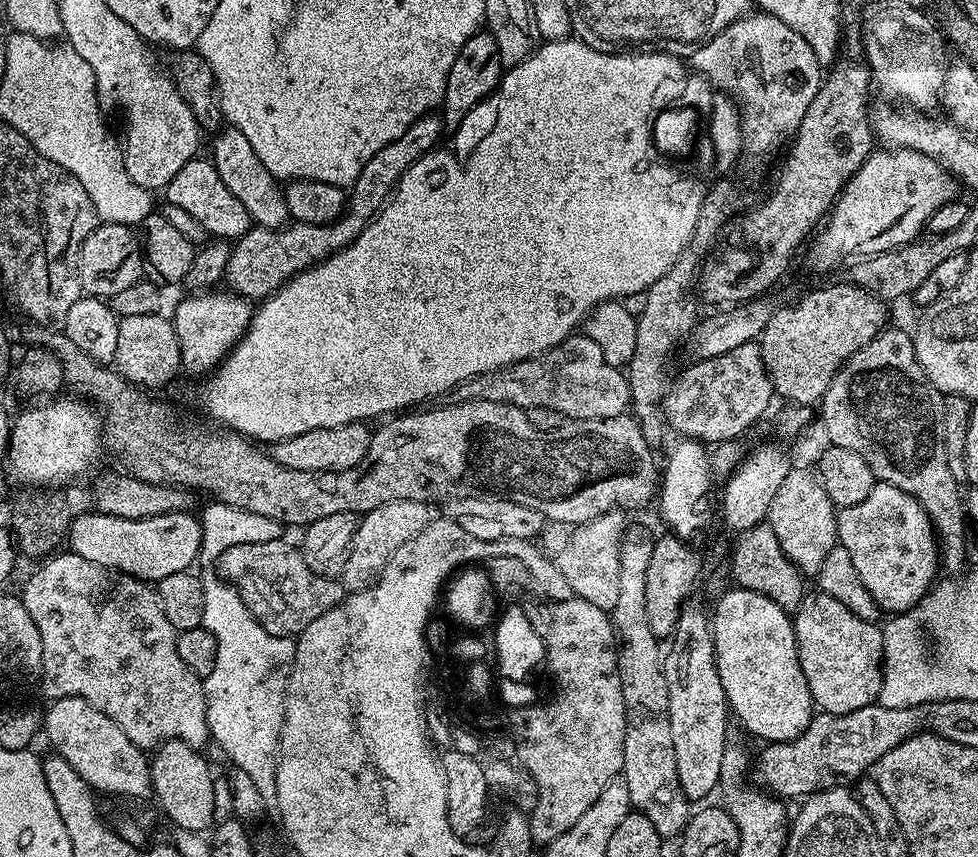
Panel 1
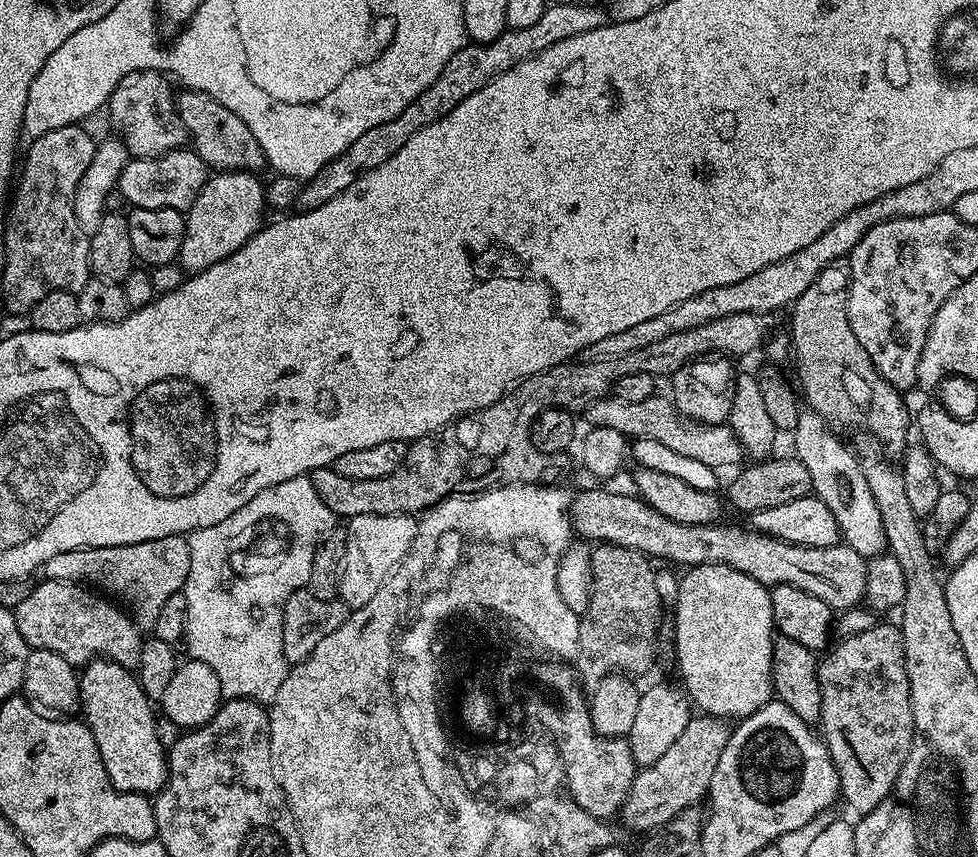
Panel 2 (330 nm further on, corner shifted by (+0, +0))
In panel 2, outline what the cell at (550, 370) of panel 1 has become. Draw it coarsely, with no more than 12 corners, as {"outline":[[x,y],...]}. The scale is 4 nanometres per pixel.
{"outline":[[667,395],[586,410],[593,428],[658,439],[715,470],[745,459],[727,423],[689,426]]}

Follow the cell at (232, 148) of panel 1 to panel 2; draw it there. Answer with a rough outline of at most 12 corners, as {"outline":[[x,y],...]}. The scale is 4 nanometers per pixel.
{"outline":[[163,72],[121,80],[106,105],[133,157],[185,147]]}

